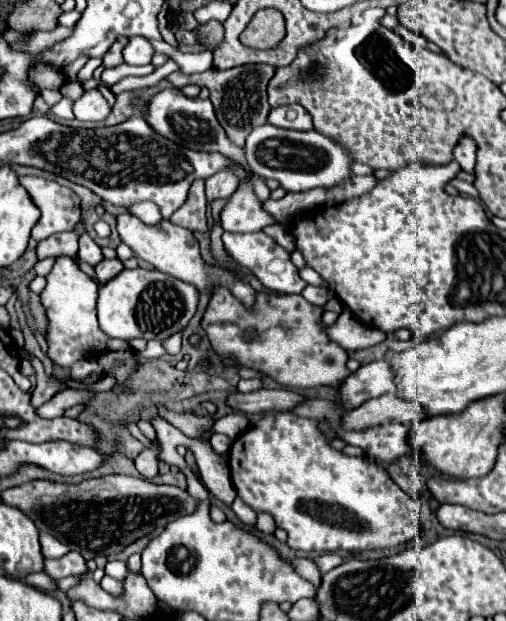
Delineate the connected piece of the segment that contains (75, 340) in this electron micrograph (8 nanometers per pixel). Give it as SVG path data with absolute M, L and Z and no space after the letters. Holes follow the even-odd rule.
M65 256L55 262L53 270L45 276L45 280L47 280L47 284L39 296L41 296L41 304L45 308L45 316L49 320L45 340L49 346L47 358L53 362L53 366L65 368L69 372L69 376L75 380L85 380L93 374L113 376L115 386L111 388L111 392L115 396L133 392L127 386L127 382L133 376L133 372L137 370L137 356L127 340L109 338L99 330L97 308L95 308L99 284L91 276L81 272L71 258L65 258ZM115 361L121 362L121 366L115 366Z

